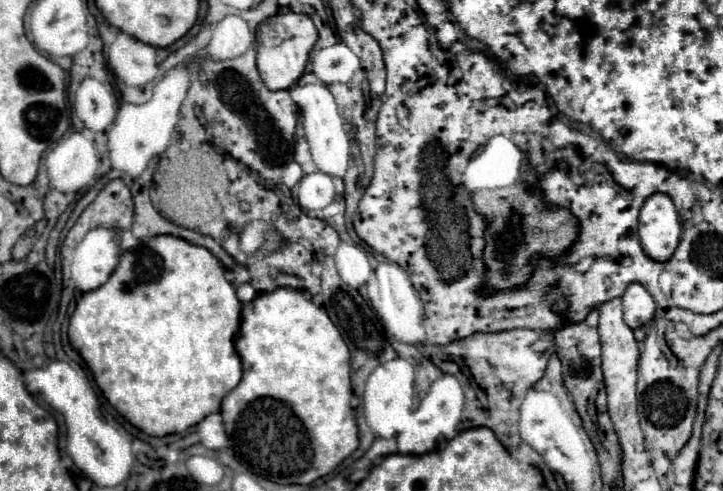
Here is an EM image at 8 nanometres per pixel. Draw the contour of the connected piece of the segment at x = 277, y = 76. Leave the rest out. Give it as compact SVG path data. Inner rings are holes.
M286 10L261 22L257 34L257 70L261 80L269 90L287 90L301 78L309 52L317 42L317 28L313 20L309 20L309 16L301 16L301 13Z

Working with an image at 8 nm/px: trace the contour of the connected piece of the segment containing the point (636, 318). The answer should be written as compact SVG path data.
M629 284L621 300L625 308L625 324L629 324L629 328L639 328L653 320L655 302L641 284Z

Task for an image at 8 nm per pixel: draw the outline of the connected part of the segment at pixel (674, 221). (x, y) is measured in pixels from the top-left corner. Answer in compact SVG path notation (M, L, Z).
M653 194L639 214L639 240L643 252L655 262L667 262L681 238L682 224L667 194Z

